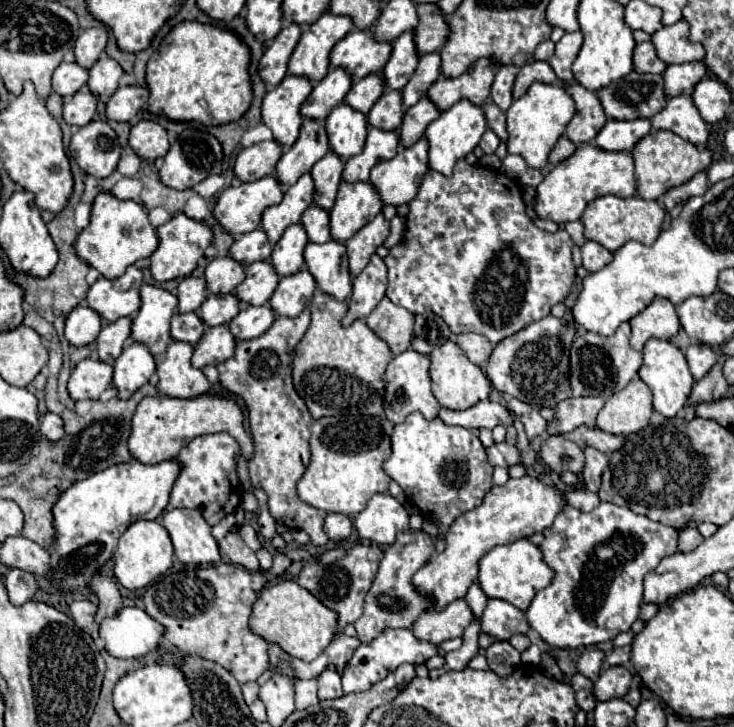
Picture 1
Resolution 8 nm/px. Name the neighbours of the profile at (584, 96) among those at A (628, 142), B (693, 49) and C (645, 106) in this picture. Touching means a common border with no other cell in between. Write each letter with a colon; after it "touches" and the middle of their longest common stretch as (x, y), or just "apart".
A: touches (600, 130)
B: apart
C: touches (602, 105)

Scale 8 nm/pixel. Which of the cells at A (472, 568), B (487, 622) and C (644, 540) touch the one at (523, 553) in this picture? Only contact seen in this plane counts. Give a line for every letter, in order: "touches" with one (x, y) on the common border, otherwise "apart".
A: touches (494, 547)
B: touches (509, 602)
C: touches (551, 579)

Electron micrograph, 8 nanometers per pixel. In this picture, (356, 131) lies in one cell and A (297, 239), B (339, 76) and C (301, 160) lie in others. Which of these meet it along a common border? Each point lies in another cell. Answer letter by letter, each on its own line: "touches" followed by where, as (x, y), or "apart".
A: apart
B: touches (333, 109)
C: touches (327, 134)

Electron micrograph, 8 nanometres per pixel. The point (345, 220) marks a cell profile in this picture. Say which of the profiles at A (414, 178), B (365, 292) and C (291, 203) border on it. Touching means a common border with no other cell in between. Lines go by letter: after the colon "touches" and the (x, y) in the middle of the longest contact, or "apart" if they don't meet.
A: touches (377, 190)
B: apart
C: apart

